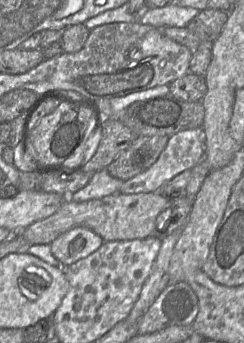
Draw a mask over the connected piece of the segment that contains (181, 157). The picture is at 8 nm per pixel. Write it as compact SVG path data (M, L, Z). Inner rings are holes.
M202 128L175 133L169 137L158 159L143 172L123 181L118 193L158 192L165 182L202 161L204 154Z

